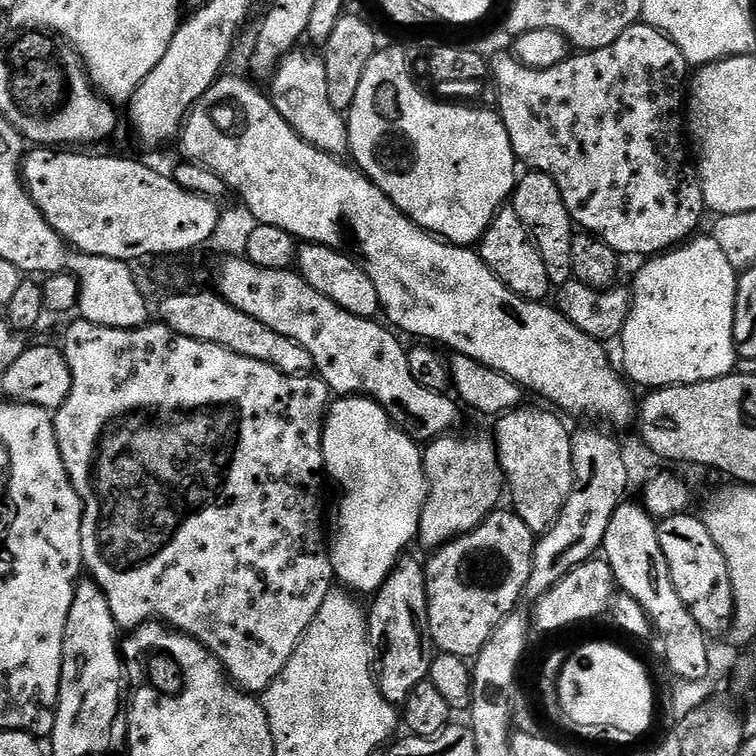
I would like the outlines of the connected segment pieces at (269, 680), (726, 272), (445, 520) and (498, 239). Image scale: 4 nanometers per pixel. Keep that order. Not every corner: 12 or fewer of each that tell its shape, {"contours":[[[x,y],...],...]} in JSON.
{"contours":[[[81,318],[117,629],[262,694],[334,584],[315,374]],[[711,235],[641,263],[623,371],[644,390],[737,364],[738,269]],[[491,439],[423,449],[427,550],[478,527],[505,491]],[[505,206],[478,242],[511,292],[549,299],[554,285],[522,218]]]}

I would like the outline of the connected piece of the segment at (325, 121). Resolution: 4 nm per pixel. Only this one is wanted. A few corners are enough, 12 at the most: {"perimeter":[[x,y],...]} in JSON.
{"perimeter":[[293,50],[273,106],[307,144],[340,158],[347,119],[326,94],[323,55]]}

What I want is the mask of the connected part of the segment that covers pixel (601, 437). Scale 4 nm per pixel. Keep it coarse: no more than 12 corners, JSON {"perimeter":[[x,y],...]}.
{"perimeter":[[600,428],[572,432],[572,489],[536,541],[527,595],[601,551],[628,460]]}

